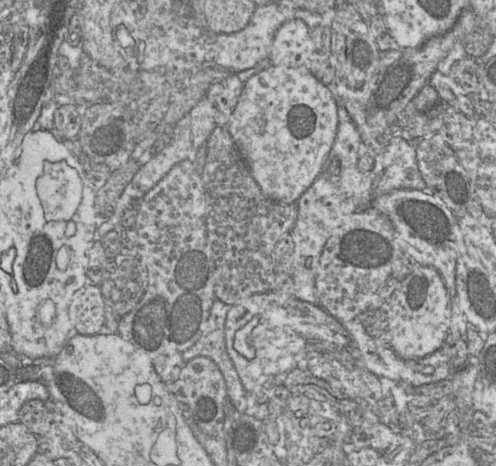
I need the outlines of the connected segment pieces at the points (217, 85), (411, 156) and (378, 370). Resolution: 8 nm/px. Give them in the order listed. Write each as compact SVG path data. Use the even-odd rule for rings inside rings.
M267 57L249 69L231 74L211 84L207 92L207 97L216 107L216 111L212 111L216 125L227 127L244 84L251 76L271 65L272 63Z
M395 135L381 153L374 155L372 169L374 197L397 189L426 190L418 169L416 147L399 135Z
M359 319L342 323L350 336L353 353L359 364L379 378L387 378L393 382L402 382L412 387L419 387L448 379L453 373L454 369L441 349L424 358L405 360L400 358L391 348L377 345L375 340L365 332Z

